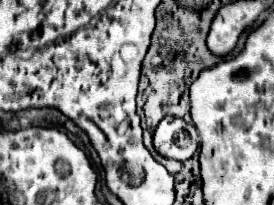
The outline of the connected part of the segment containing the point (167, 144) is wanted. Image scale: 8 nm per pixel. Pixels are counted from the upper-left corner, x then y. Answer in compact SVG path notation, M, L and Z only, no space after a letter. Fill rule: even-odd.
M168 116L156 128L154 148L166 158L184 162L198 150L198 132L194 124L188 124L182 118Z

